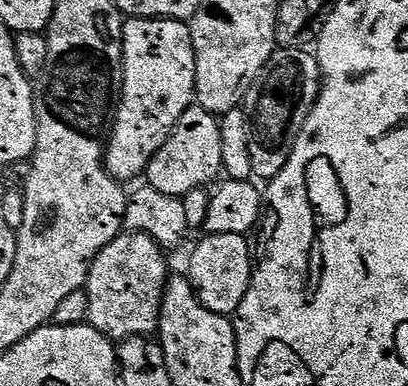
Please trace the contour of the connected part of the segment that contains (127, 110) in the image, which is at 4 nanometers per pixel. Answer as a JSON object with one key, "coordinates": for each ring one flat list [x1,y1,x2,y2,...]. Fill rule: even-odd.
{"coordinates":[[133,17,125,20,124,82,116,120,112,123,104,151,104,166,108,168,108,174,121,183,129,183,135,177,143,178,156,152,168,142,168,136,176,130,184,112,194,104,195,96,196,64,191,28,185,22,161,17]]}

